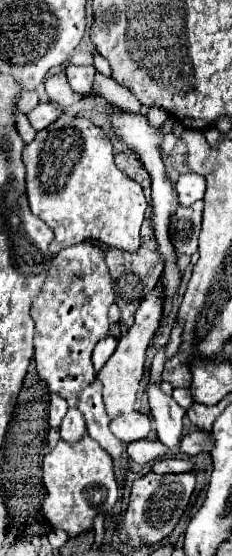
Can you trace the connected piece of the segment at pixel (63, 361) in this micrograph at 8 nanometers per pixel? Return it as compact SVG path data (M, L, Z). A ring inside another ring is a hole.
M78 243L54 257L48 279L32 305L32 319L36 323L34 361L40 379L48 385L50 393L64 397L70 407L84 415L88 435L98 441L118 465L126 453L124 443L116 439L108 427L110 417L104 409L102 385L96 379L96 371L90 361L96 343L108 335L108 309L114 299L116 295L106 267L104 249L92 243Z

